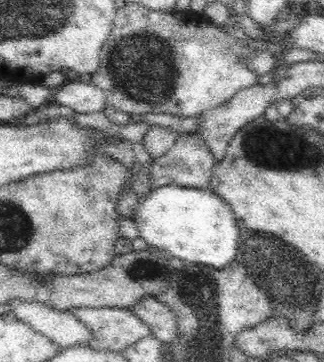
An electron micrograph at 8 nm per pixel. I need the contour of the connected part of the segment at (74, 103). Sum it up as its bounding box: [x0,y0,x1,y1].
[50,80,107,113]

